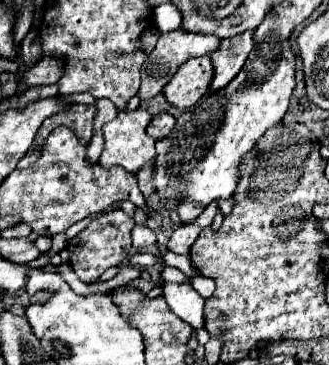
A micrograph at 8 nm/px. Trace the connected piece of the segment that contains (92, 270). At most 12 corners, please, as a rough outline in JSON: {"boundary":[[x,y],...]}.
{"boundary":[[121,209],[67,243],[77,277],[93,283],[131,251],[135,221]]}

